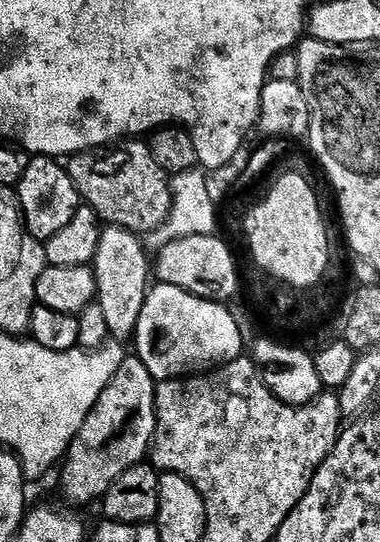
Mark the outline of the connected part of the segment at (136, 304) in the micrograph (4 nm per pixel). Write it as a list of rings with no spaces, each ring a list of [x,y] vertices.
[[[105,225],[100,231],[96,272],[96,302],[108,323],[112,338],[127,343],[138,328],[138,316],[142,316],[142,304],[150,289],[150,254],[144,251],[141,235],[132,234],[126,228]]]

